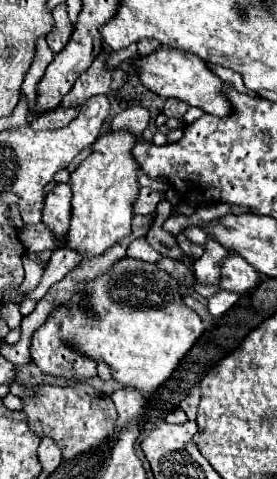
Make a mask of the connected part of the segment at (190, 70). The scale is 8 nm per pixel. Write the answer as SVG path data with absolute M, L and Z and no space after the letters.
M158 48L158 52L150 56L142 56L134 60L134 68L138 70L140 82L154 94L162 98L176 98L190 106L196 106L212 116L228 116L230 102L222 96L222 80L208 70L198 56L190 56L190 52L178 52L176 48Z

